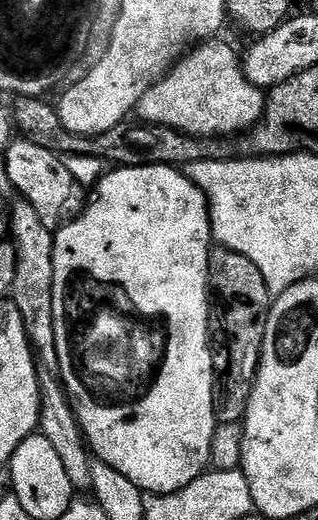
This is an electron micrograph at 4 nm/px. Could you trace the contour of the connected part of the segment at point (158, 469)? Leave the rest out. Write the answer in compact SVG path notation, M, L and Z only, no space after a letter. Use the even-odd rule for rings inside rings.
M122 166L105 172L96 182L89 207L74 222L66 221L56 231L53 240L53 319L55 336L52 349L57 349L59 381L65 387L72 406L81 423L81 432L88 449L100 461L123 472L143 492L150 495L174 494L191 480L206 473L210 465L211 440L219 425L213 408L215 350L211 345L211 291L209 289L209 256L211 253L211 227L209 204L205 193L194 184L188 173L176 166Z

